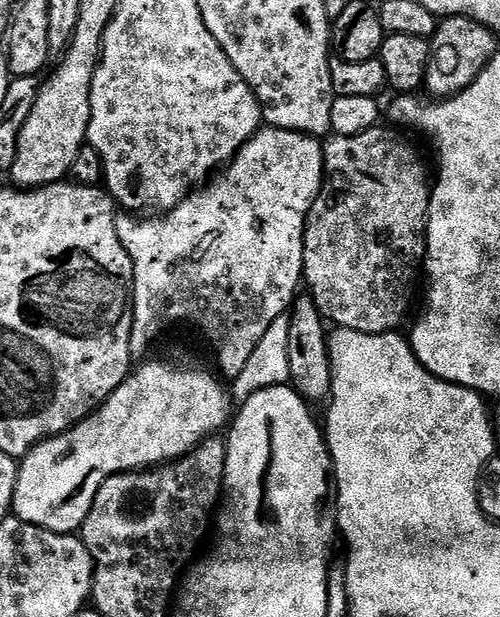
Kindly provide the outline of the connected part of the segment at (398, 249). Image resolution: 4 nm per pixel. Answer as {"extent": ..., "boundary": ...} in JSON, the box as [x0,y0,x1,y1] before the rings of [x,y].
{"extent":[303,126,432,336],"boundary":[[[376,126],[365,130],[361,134],[356,136],[336,136],[332,135],[330,139],[322,145],[323,156],[324,156],[324,166],[326,168],[326,175],[323,177],[323,187],[319,192],[319,196],[313,202],[311,207],[311,213],[307,216],[307,229],[305,230],[305,238],[303,239],[303,280],[305,281],[306,291],[311,296],[313,302],[317,306],[317,310],[323,316],[324,321],[330,322],[332,325],[338,326],[340,328],[348,328],[354,332],[364,332],[372,336],[373,334],[381,334],[382,332],[393,332],[396,331],[400,326],[399,323],[407,316],[407,307],[411,304],[411,283],[415,280],[415,267],[420,267],[421,261],[424,259],[425,253],[427,251],[427,211],[429,210],[429,202],[431,201],[431,189],[432,185],[429,183],[429,176],[427,180],[427,168],[423,165],[423,160],[402,140],[399,136],[390,136],[389,133],[383,129],[383,126]]]}

